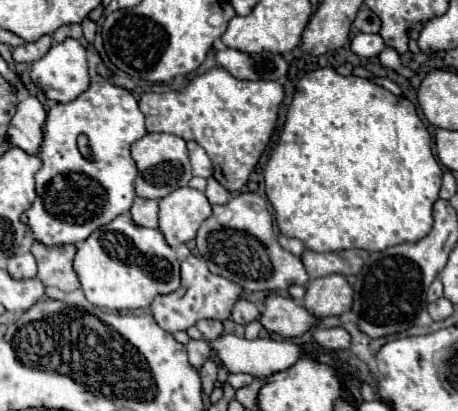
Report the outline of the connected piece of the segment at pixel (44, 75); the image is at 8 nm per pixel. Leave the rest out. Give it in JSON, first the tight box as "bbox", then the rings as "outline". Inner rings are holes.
{"bbox":[30,39,90,103],"outline":[[[66,39],[62,43],[56,43],[50,47],[50,51],[38,59],[36,63],[32,63],[30,69],[30,79],[44,91],[44,95],[52,101],[58,103],[68,103],[74,101],[80,93],[84,93],[90,85],[90,77],[88,77],[88,61],[86,61],[86,51],[80,45],[80,41],[76,39]]]}

